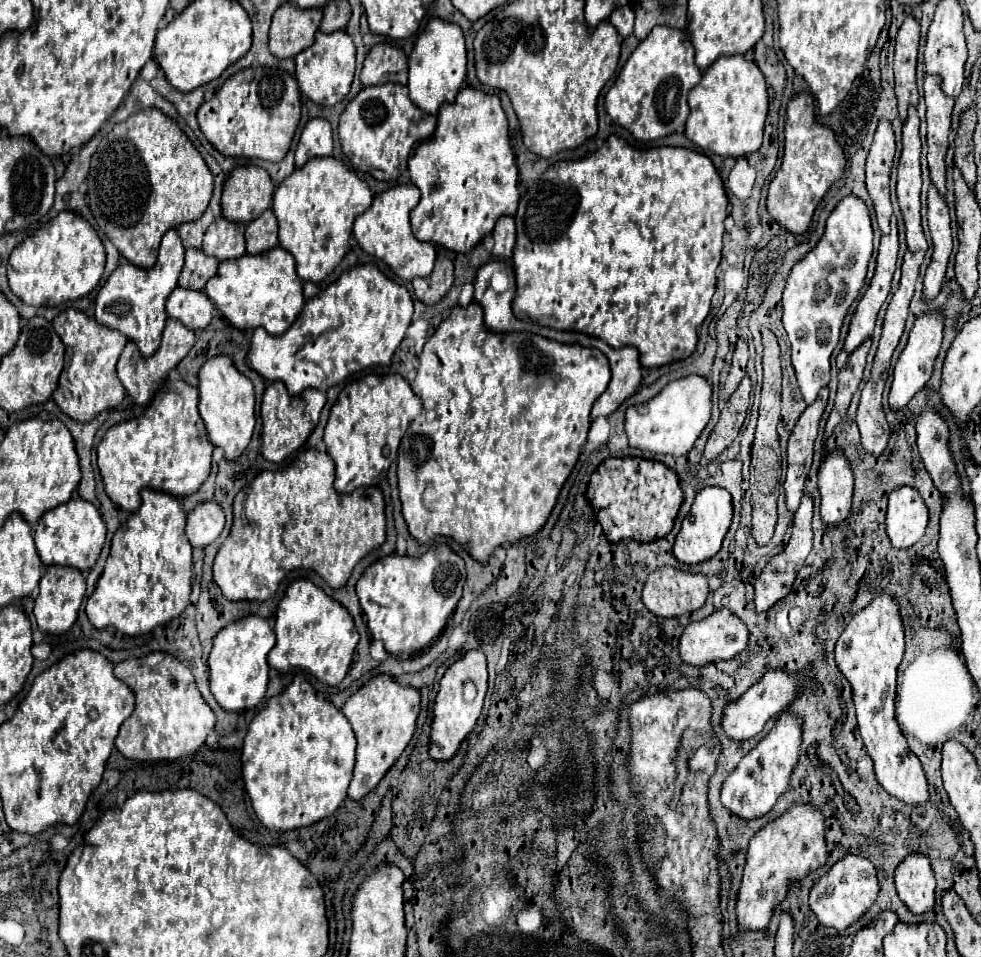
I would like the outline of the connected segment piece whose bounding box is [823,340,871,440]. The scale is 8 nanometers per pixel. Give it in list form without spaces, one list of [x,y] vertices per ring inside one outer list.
[[[867,340],[867,344],[861,344],[861,348],[857,348],[857,352],[853,354],[847,354],[847,352],[839,352],[837,356],[837,370],[839,370],[839,390],[837,390],[837,396],[835,396],[835,404],[833,404],[833,410],[827,418],[827,424],[825,424],[825,436],[823,440],[829,440],[833,436],[833,428],[841,422],[841,418],[845,416],[847,408],[849,408],[849,402],[863,378],[863,370],[865,370],[865,358],[867,358],[867,352],[869,352],[869,346],[871,346],[871,340]]]

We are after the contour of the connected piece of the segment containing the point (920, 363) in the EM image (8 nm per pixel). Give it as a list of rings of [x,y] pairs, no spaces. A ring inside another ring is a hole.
[[[931,312],[931,314],[923,314],[915,320],[915,326],[911,328],[909,334],[909,342],[905,346],[905,350],[901,352],[897,366],[895,366],[895,376],[893,376],[893,384],[891,384],[891,392],[889,392],[889,410],[891,412],[901,412],[909,406],[909,402],[915,398],[917,392],[921,392],[933,372],[933,362],[939,354],[941,348],[941,336],[943,336],[943,316],[939,312]]]

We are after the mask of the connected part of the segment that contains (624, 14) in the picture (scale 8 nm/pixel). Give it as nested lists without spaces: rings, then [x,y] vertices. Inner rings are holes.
[[[629,6],[613,10],[613,14],[609,16],[609,20],[617,28],[617,32],[619,32],[621,38],[627,38],[633,32],[633,20],[635,20],[635,16],[633,16],[633,10]]]

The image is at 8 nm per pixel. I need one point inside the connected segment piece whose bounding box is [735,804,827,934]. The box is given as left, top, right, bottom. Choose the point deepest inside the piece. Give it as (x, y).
(788, 848)

